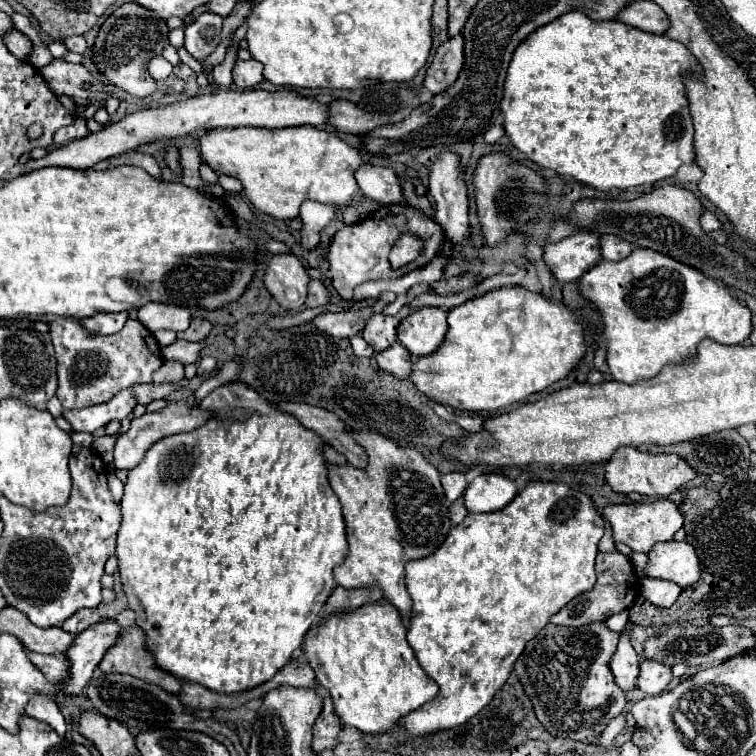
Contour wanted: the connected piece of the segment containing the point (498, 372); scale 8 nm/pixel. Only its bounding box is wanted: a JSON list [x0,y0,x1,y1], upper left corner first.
[410,287,584,411]

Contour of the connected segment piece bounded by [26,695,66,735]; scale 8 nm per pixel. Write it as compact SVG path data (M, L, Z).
M38 695L38 697L30 699L30 705L26 705L26 715L34 717L36 721L48 723L58 735L64 735L64 731L66 731L66 721L64 721L58 705L46 695Z

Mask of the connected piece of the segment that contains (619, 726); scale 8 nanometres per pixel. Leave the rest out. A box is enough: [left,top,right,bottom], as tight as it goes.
[598,713,626,748]

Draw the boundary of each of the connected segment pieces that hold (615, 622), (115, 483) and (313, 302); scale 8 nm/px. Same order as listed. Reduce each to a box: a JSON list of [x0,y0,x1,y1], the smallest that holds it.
[[606,611,628,633],[107,471,124,504],[306,281,330,307]]

